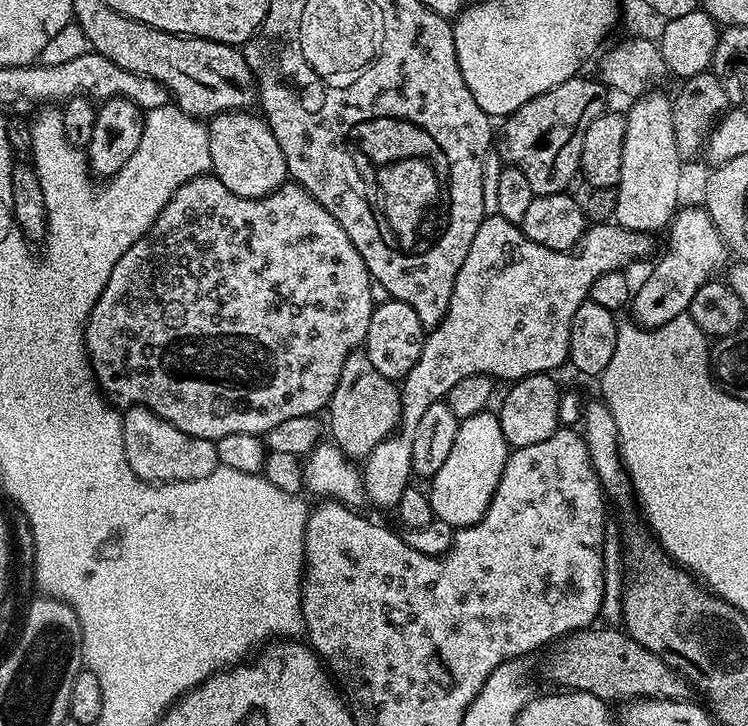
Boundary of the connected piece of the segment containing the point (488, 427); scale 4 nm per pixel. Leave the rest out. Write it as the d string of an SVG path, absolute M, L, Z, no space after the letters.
M485 410L460 421L454 447L450 449L445 464L438 469L438 474L430 478L432 488L429 487L427 493L433 517L446 522L453 530L481 520L494 498L494 490L498 490L509 451L495 411Z

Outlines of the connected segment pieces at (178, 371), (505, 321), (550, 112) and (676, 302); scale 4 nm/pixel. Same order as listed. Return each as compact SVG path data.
M205 174L178 186L152 223L152 229L138 238L122 258L118 258L102 294L92 307L84 331L84 349L88 351L88 362L96 383L100 385L105 400L113 406L146 407L158 414L158 418L166 418L170 426L178 426L178 430L186 434L213 442L226 434L260 436L286 422L286 418L316 416L327 409L334 386L338 386L338 378L342 378L342 362L346 362L350 353L357 351L366 338L374 307L370 296L372 280L366 262L362 262L362 254L354 250L354 242L350 242L346 230L342 230L329 212L299 184L285 182L269 196L255 200L226 190L217 176Z
M495 214L485 215L484 220L478 226L478 234L474 234L474 242L470 242L470 251L466 253L466 262L462 262L462 270L458 270L458 278L454 278L454 290L450 294L450 306L446 318L442 318L442 322L438 327L431 329L425 335L424 345L422 346L422 354L418 358L418 362L414 362L414 370L410 370L410 374L406 374L400 389L400 427L399 430L392 433L382 442L378 442L378 446L374 446L374 450L370 450L368 456L362 460L362 475L364 478L364 495L367 503L373 504L376 508L395 509L398 498L402 498L403 492L413 483L414 473L412 471L412 455L410 454L410 446L414 446L414 429L418 427L418 422L422 419L422 413L426 411L426 406L443 401L448 395L450 386L462 382L462 378L467 376L490 376L497 381L508 380L507 382L515 382L521 380L523 376L533 376L539 372L555 373L555 368L560 368L563 364L569 363L568 347L570 346L570 322L574 318L574 310L578 310L578 306L584 300L588 299L588 291L590 286L594 286L594 282L601 274L607 272L619 272L627 269L631 260L644 260L652 252L653 237L647 232L631 232L626 230L622 225L615 222L606 224L592 224L585 231L584 237L568 252L562 250L550 250L546 246L538 246L538 242L530 242L530 238L526 238L526 234L520 229L519 224L511 224L506 218Z
M577 74L562 80L554 90L530 98L530 102L503 121L504 137L498 140L503 159L526 174L526 182L530 182L530 190L534 190L536 196L563 192L572 179L577 179L582 138L586 138L590 122L606 111L604 95L606 89L599 79L587 80L584 74Z
M703 206L681 207L668 225L666 235L668 249L665 250L664 257L653 266L652 273L632 293L631 319L641 328L657 328L685 315L692 305L694 294L698 294L702 285L713 279L719 273L716 271L730 260L730 249Z

